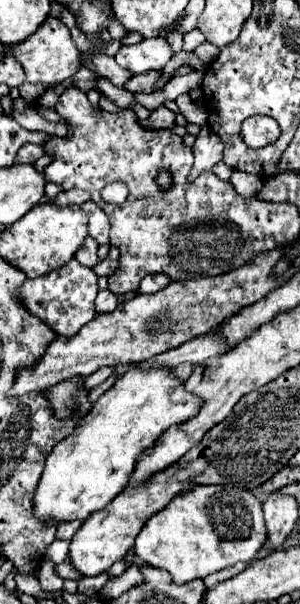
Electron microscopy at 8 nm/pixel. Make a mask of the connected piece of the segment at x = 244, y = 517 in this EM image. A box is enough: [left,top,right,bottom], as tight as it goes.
[134,484,266,584]

